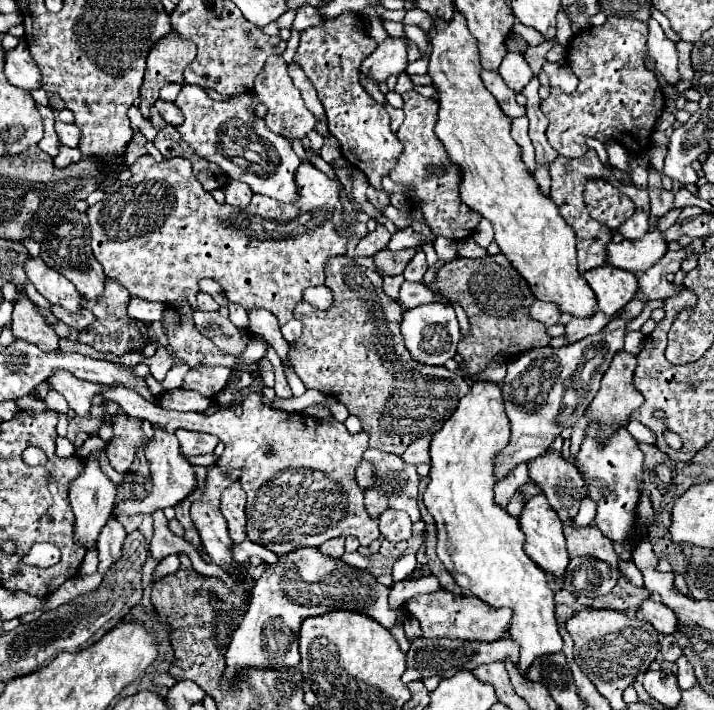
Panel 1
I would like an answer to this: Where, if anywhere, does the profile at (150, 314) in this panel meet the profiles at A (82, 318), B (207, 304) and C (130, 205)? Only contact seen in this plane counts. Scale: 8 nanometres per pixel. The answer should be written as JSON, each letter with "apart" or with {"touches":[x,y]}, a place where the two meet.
{"A":"apart","B":"apart","C":{"touches":[149,301]}}

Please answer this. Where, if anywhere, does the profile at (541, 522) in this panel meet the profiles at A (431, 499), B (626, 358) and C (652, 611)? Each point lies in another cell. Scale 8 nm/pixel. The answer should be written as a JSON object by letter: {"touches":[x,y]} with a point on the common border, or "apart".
{"A":{"touches":[526,552]},"B":"apart","C":"apart"}

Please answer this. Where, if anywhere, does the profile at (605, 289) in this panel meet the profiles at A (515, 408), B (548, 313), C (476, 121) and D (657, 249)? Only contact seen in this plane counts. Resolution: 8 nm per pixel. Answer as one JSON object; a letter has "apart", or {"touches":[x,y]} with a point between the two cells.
{"A":{"touches":[626,304]},"B":"apart","C":{"touches":[592,290]},"D":{"touches":[622,268]}}

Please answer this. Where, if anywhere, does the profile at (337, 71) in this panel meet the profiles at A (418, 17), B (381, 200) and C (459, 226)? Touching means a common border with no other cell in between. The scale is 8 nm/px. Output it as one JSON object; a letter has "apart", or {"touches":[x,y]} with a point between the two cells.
{"A":"apart","B":{"touches":[375,189]},"C":{"touches":[400,153]}}

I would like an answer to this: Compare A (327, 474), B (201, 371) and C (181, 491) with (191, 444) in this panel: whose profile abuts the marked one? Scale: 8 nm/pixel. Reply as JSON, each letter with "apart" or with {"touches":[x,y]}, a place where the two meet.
{"A":{"touches":[199,431]},"B":"apart","C":{"touches":[179,444]}}

